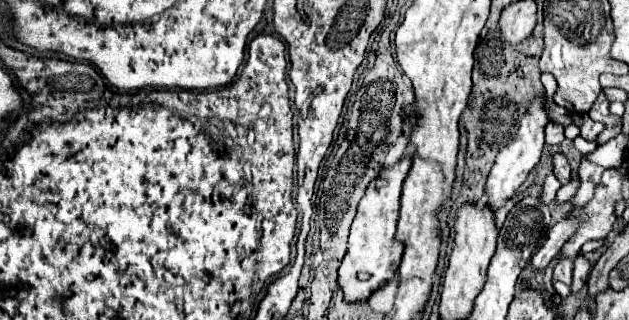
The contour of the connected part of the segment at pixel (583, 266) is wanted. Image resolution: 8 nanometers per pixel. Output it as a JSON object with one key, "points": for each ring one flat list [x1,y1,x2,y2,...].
{"points":[[578,255,574,259,574,279,572,279,572,287,570,287,572,291,580,291,586,285,590,269,592,269,592,263,584,255]]}

